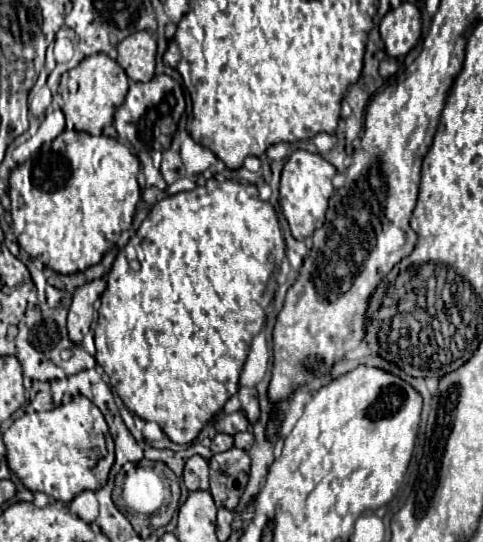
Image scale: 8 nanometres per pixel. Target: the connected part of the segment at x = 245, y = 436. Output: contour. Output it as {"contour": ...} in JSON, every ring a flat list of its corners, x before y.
{"contour":[[251,431,237,433,237,435,235,435,235,447,243,449,243,451,249,451,249,449,251,449,251,445,253,445,253,441,255,441,255,437,253,437,253,433,251,433]]}

